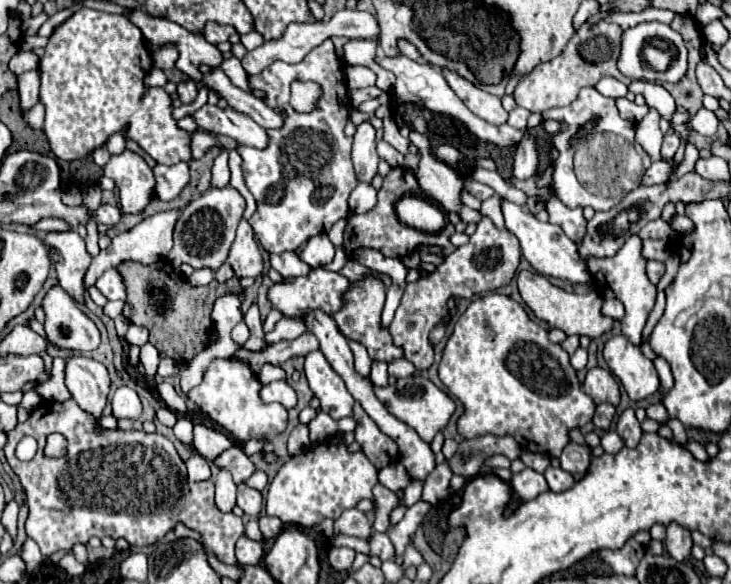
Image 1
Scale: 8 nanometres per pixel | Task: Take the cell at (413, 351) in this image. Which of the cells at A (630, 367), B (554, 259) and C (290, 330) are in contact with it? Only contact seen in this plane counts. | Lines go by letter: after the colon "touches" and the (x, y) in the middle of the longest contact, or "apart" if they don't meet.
A: apart
B: touches (516, 237)
C: apart

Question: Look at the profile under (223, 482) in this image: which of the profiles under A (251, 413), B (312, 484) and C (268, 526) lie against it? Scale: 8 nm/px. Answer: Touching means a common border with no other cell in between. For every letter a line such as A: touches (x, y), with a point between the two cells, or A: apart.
A: apart
B: apart
C: apart

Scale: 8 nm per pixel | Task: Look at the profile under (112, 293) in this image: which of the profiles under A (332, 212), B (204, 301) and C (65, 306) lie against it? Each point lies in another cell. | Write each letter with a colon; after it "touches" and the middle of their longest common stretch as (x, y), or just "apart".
A: apart
B: touches (121, 276)
C: apart

